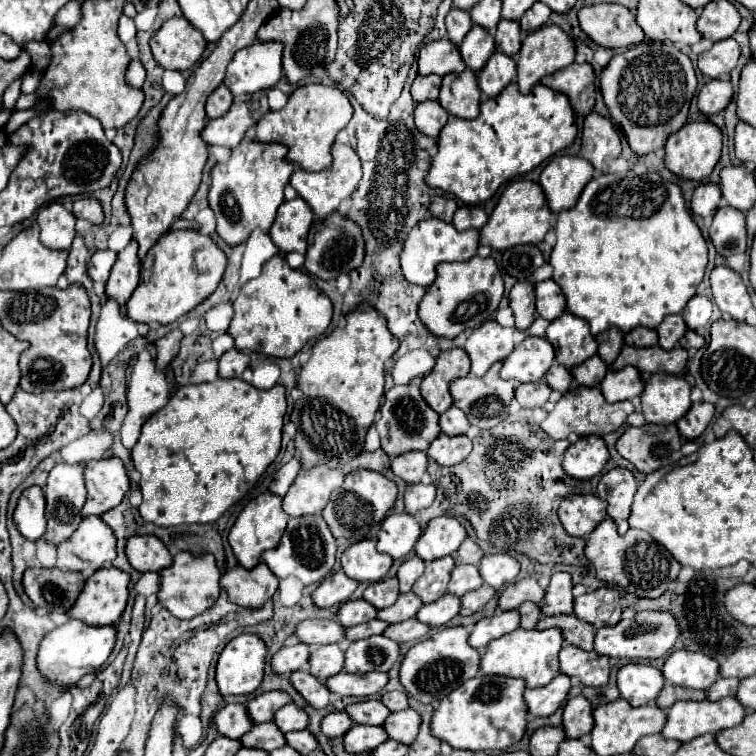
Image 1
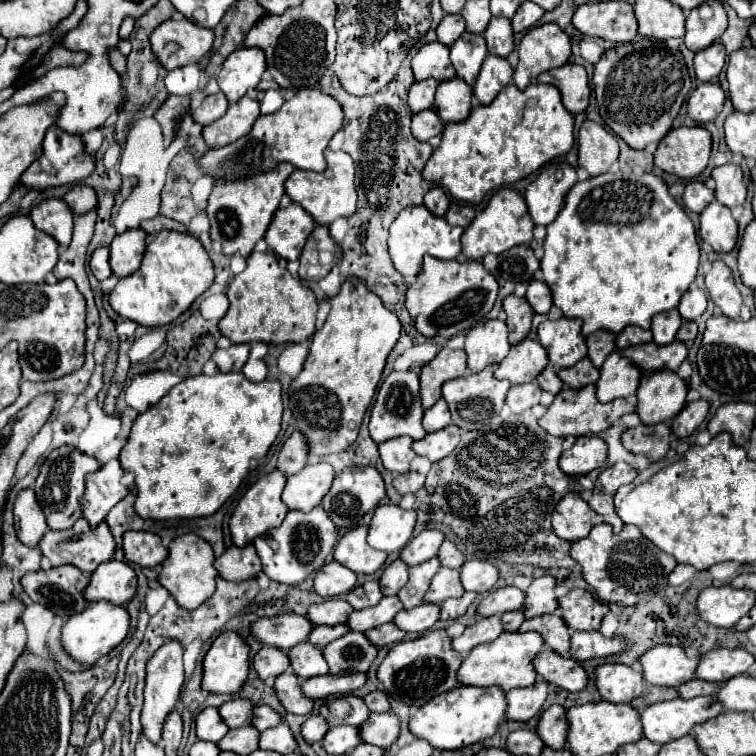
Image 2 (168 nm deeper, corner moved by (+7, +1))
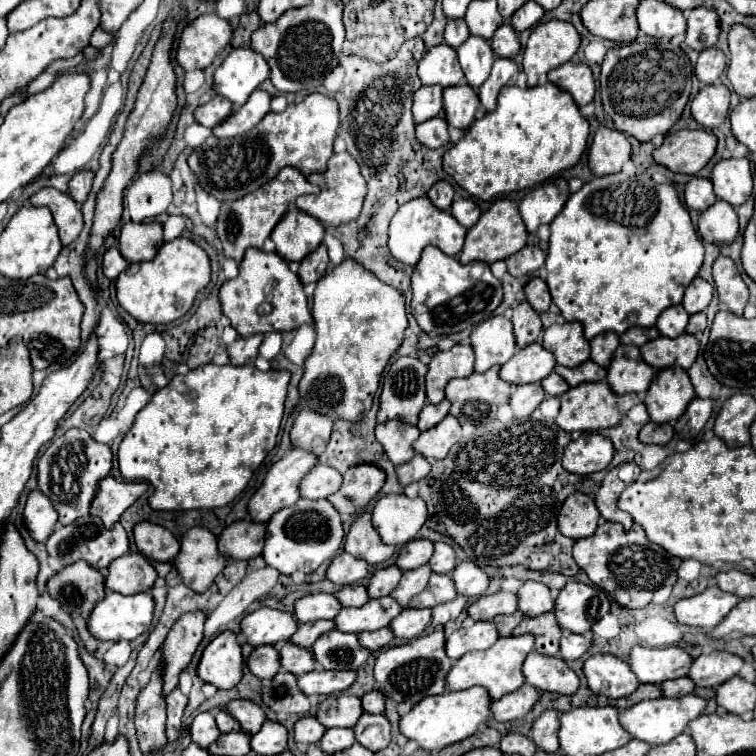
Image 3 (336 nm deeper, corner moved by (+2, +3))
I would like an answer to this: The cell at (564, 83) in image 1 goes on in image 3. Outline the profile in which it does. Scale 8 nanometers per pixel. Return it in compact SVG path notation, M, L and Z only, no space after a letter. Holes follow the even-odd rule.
M567 62L557 70L549 72L549 82L553 82L563 92L569 92L577 106L585 106L593 100L595 80L587 64Z

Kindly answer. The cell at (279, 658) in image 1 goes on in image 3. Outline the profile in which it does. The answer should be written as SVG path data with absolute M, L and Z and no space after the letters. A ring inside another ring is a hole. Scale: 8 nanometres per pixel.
M257 646L247 658L247 668L261 680L271 680L281 670L279 652L273 646Z

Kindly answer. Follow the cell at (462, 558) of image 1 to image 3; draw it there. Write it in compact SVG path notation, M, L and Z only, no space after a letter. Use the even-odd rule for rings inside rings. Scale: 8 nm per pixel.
M437 542L435 544L435 552L433 552L431 560L429 560L429 568L435 574L451 574L455 564L457 564L457 556L455 556L453 548L449 544Z

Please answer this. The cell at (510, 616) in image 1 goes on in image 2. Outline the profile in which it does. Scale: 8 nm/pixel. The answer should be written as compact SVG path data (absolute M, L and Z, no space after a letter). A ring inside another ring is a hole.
M488 616L488 618L480 618L474 624L470 624L462 636L452 640L452 646L456 652L460 652L462 656L466 656L474 646L484 644L484 642L492 642L494 638L498 638L504 632L504 624L500 622L498 616Z

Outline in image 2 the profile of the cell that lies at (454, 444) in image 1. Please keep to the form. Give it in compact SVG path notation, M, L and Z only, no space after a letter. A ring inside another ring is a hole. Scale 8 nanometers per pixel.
M450 424L444 430L426 434L422 440L414 442L412 450L418 456L430 458L430 462L438 462L438 460L446 458L448 454L452 454L452 450L458 446L458 442L460 442L460 428Z

